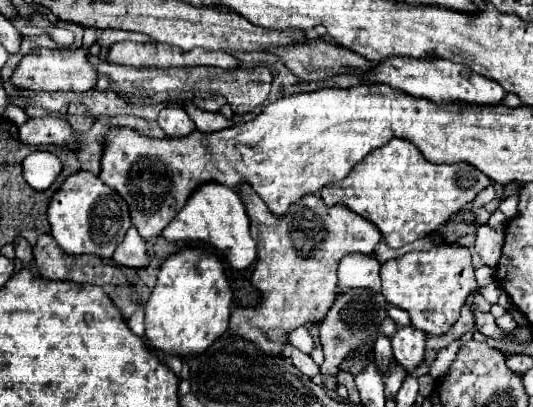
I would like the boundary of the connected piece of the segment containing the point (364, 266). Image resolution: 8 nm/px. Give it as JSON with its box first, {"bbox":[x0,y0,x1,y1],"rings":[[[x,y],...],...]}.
{"bbox":[336,256,380,294],"rings":[[[344,256],[338,266],[336,294],[344,294],[350,288],[368,288],[380,292],[380,262],[374,256]]]}

